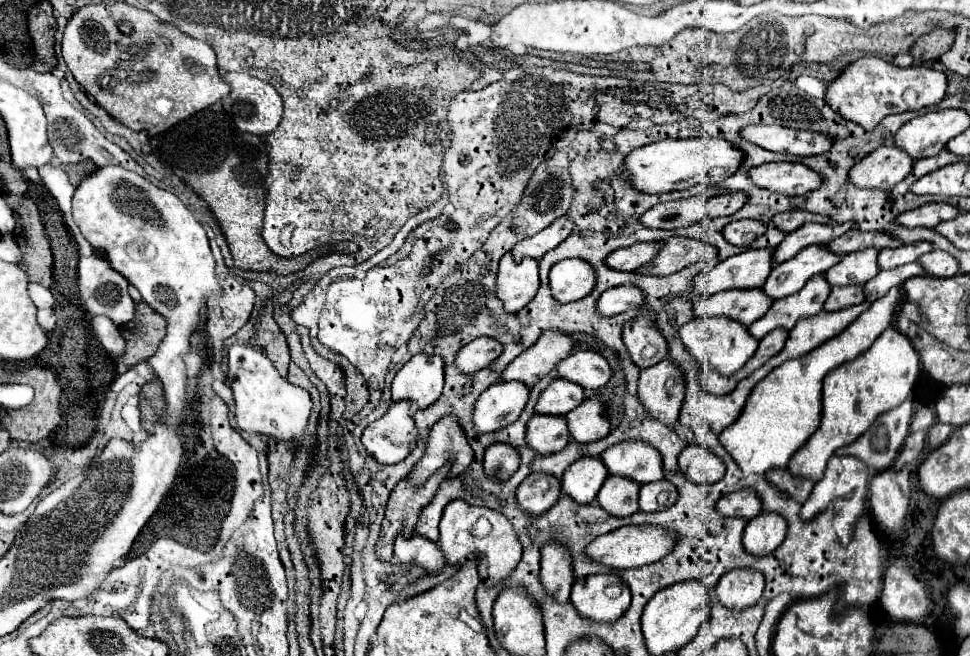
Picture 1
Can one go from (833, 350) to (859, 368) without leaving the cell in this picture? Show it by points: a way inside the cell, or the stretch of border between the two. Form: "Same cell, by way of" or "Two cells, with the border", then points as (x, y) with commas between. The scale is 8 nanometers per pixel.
Two cells, with the border (822, 409), (822, 385), (825, 376), (841, 366), (841, 364), (846, 364), (851, 360), (855, 360), (857, 356), (864, 354), (887, 328), (894, 326)

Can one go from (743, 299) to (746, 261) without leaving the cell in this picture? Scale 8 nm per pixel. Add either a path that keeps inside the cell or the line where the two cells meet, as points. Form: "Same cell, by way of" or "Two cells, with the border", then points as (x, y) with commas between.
Two cells, with the border (701, 297), (711, 294), (717, 294), (717, 292), (722, 292), (725, 290), (753, 289), (763, 287)

